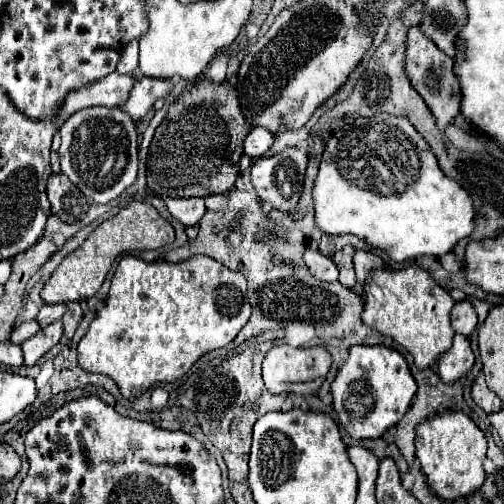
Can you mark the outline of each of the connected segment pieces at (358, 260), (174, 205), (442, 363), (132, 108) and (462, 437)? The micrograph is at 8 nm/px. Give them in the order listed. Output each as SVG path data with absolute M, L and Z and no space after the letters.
M355 251L353 263L355 263L355 273L357 273L357 285L359 287L365 287L367 277L373 271L377 271L377 269L383 267L383 259L377 257L377 255L373 255L373 253L367 253L367 251Z
M201 197L195 199L165 199L167 209L171 213L171 217L175 217L183 227L193 227L201 221L201 217L205 215L205 201Z
M455 335L453 347L437 363L437 373L443 379L443 383L453 385L463 375L467 375L473 365L475 365L475 355L471 351L469 339L463 335Z
M141 77L129 95L129 101L121 109L129 113L133 121L139 121L143 115L147 115L147 111L155 105L157 99L171 95L173 89L175 89L175 83L171 79Z
M447 411L417 425L415 435L417 459L429 487L437 497L445 501L455 501L477 491L485 481L483 459L487 451L487 441L481 429L461 411Z

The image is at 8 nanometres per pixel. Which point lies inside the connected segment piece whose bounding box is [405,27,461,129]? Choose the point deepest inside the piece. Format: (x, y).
(430, 71)

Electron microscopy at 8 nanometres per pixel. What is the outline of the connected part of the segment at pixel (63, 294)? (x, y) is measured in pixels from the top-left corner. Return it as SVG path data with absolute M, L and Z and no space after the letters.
M133 201L129 207L121 209L119 215L103 221L79 249L75 249L61 261L61 265L55 269L51 279L45 283L45 289L41 289L41 299L43 303L65 303L65 305L73 301L81 303L93 297L101 289L107 273L111 271L119 255L131 251L159 249L165 247L167 243L173 243L173 239L175 239L175 231L169 221L161 219L151 205Z

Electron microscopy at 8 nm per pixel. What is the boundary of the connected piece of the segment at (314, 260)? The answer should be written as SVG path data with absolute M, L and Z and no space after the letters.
M305 251L305 265L309 267L309 271L311 271L311 275L315 277L315 279L321 279L321 281L337 281L337 277L339 277L339 269L337 269L337 265L329 259L329 257L325 257L325 255L321 255L319 251Z

